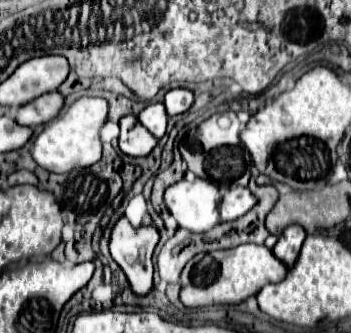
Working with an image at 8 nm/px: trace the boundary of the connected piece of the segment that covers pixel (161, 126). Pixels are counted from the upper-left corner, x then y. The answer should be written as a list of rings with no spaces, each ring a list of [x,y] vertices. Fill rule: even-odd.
[[[149,103],[141,113],[139,113],[139,121],[143,123],[145,129],[149,129],[149,133],[153,133],[157,139],[161,139],[165,135],[167,129],[167,111],[163,103]]]

